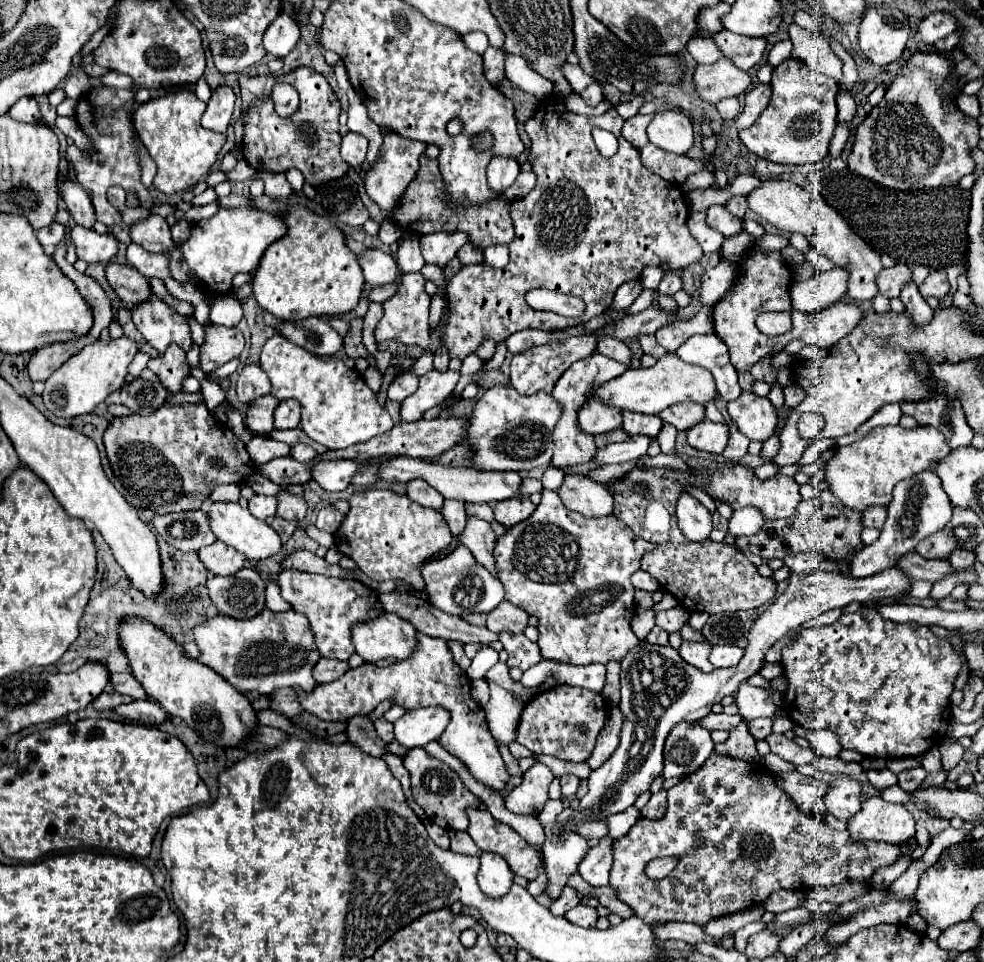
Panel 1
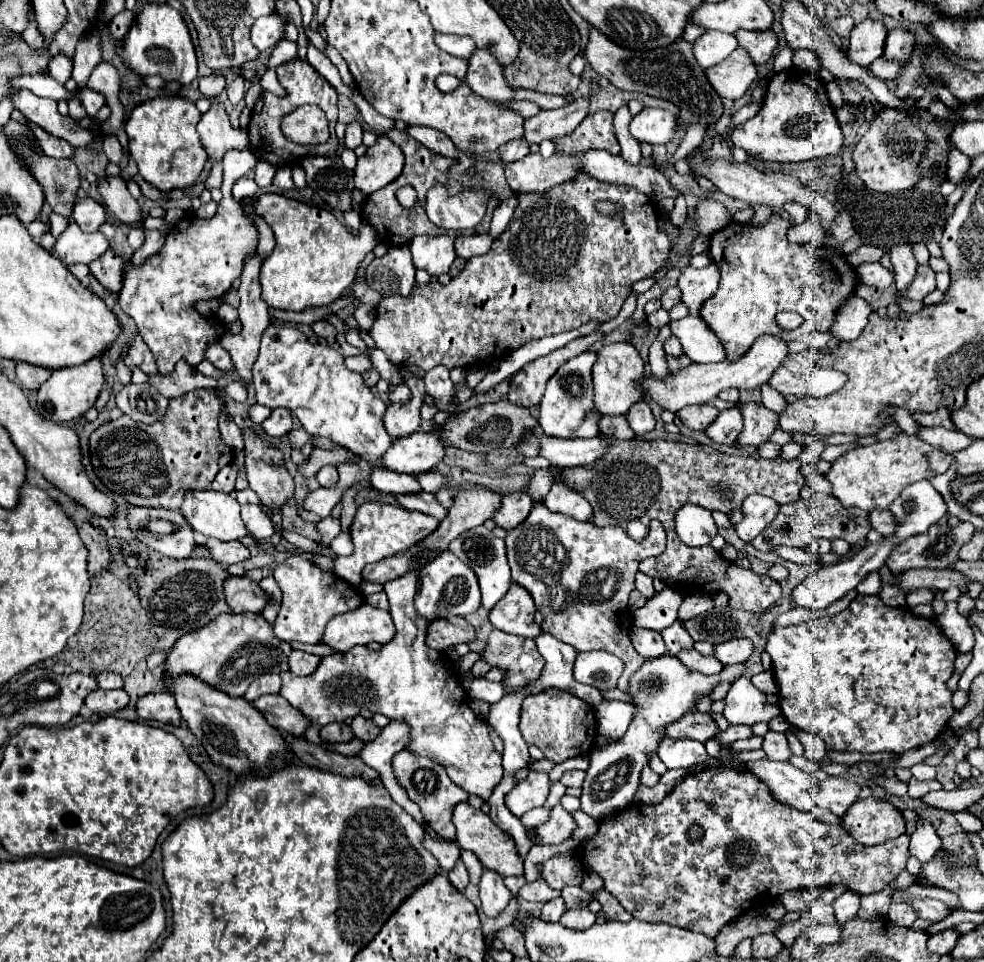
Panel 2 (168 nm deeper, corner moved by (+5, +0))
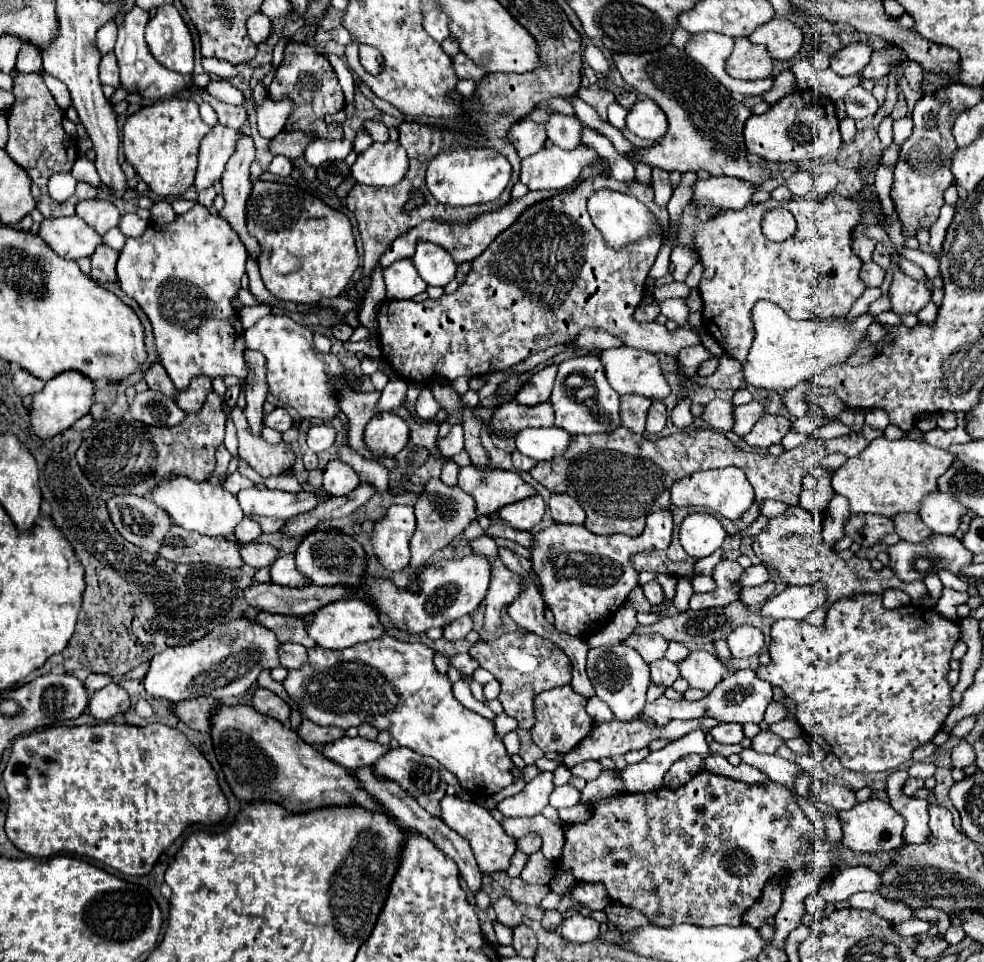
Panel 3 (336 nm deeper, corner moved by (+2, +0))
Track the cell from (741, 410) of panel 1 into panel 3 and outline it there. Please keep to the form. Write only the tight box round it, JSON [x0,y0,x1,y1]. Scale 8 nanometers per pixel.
[742,415,790,449]

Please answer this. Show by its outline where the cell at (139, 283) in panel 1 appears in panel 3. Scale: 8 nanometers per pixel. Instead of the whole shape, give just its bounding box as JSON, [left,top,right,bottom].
[92,245,118,283]

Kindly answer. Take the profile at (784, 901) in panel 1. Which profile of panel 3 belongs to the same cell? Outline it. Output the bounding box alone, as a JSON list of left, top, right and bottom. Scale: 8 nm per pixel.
[804,891,826,919]

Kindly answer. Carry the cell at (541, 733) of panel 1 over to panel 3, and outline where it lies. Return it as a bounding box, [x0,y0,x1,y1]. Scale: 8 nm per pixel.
[530,685,592,755]

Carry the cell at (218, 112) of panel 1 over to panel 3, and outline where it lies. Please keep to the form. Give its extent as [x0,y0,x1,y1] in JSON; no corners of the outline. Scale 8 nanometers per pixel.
[194,123,242,189]

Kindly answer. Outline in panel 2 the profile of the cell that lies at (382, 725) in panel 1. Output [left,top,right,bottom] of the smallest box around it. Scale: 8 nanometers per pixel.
[351,715,381,743]

